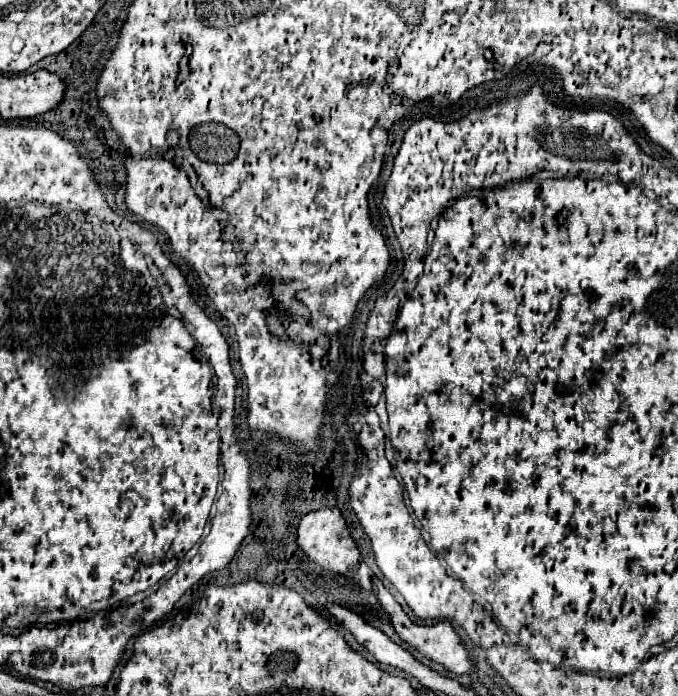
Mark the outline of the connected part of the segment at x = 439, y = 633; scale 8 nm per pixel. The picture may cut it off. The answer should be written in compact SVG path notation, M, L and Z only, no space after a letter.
M402 614L402 624L392 620L398 636L414 646L420 654L428 656L432 662L442 664L452 674L470 672L468 652L460 644L458 634L450 626L450 622L438 622L434 626L414 624L406 614Z

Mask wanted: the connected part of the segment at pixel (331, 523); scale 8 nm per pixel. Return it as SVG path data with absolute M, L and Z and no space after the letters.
M338 508L314 510L314 512L308 512L306 516L302 516L302 520L298 522L298 528L296 528L296 544L308 556L308 560L316 562L324 570L342 574L342 576L354 580L364 590L370 590L372 570L368 568L366 562L362 562L360 550L358 550L356 542L354 542L354 538L350 536L346 520L342 518Z

